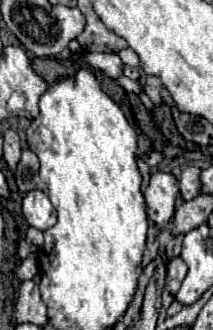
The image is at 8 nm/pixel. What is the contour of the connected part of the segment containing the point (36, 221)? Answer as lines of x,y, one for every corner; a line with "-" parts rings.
30,190
22,198
22,214
26,222
38,230
46,230
56,222
56,210
42,190

